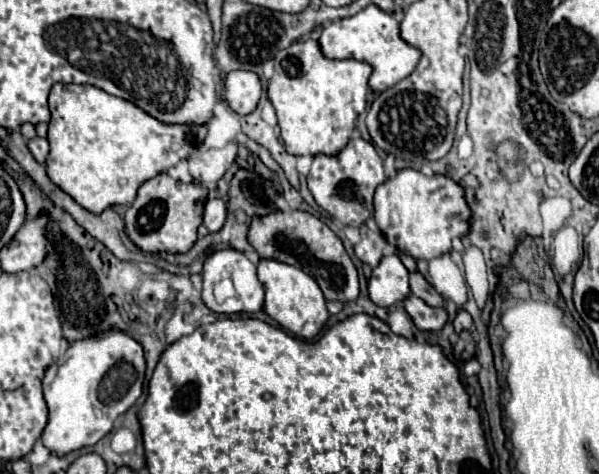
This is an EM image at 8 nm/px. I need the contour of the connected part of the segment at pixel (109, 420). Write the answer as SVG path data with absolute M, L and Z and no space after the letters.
M111 330L73 342L65 356L47 368L43 378L43 396L49 408L47 426L41 434L43 446L61 458L99 442L111 432L115 420L141 396L143 378L143 348L131 336Z

